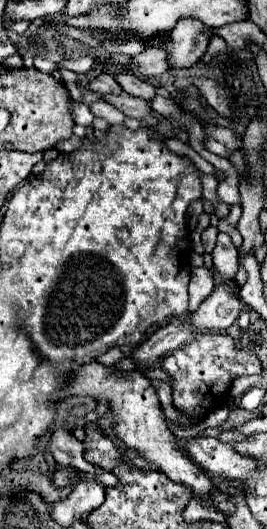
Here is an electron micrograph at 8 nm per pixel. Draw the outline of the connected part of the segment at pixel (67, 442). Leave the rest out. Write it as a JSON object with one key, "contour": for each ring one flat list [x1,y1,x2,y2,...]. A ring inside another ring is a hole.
{"contour":[[54,430,50,436,50,452,58,464,74,466,78,470,91,474,98,482,106,487,114,487,118,479,109,472,103,472,100,468,88,464,84,460,84,446,76,436,68,430]]}

